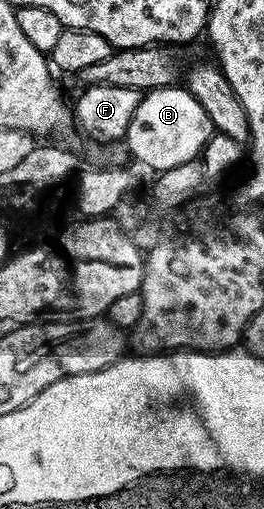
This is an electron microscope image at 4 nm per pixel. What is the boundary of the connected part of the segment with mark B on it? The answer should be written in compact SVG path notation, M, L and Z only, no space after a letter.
M176 84L157 87L155 90L146 91L140 97L137 112L133 112L133 120L129 120L125 145L131 149L131 154L137 161L144 162L145 165L152 166L160 172L166 172L186 162L195 162L207 147L212 133L213 127L205 108L201 108L201 104L191 95L190 90Z

